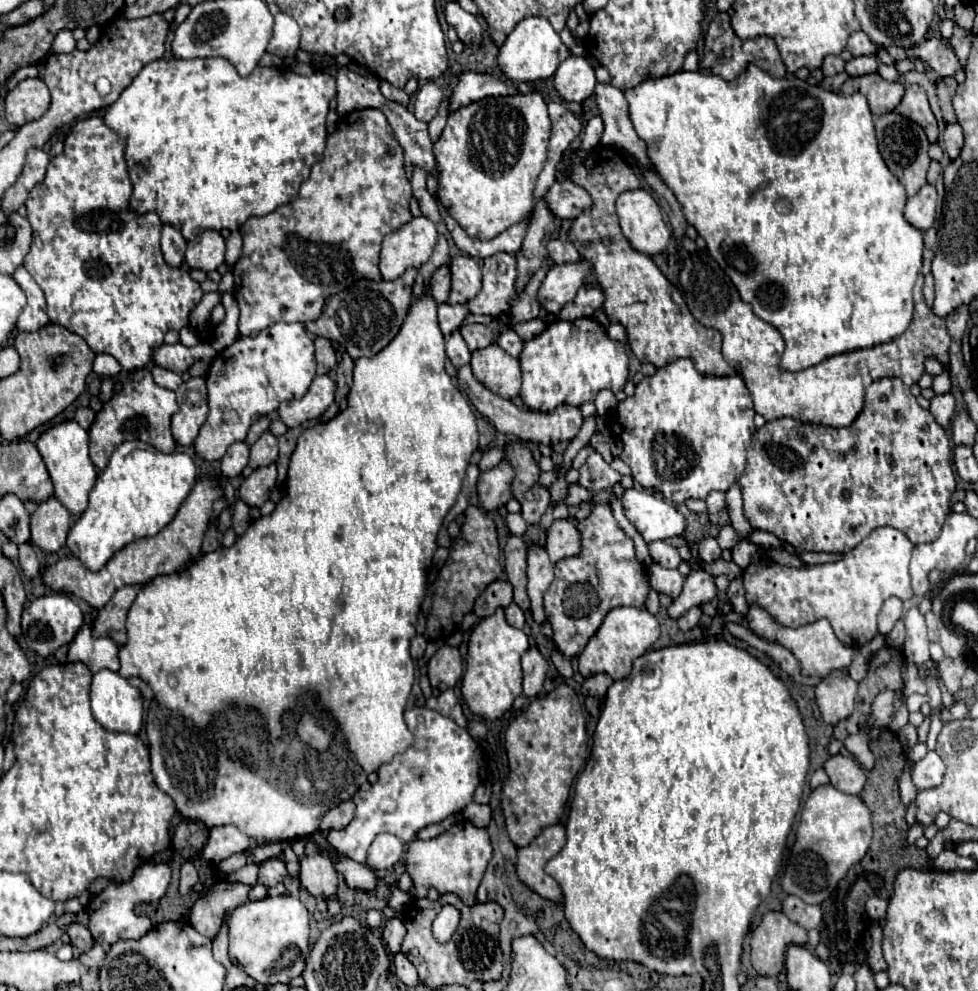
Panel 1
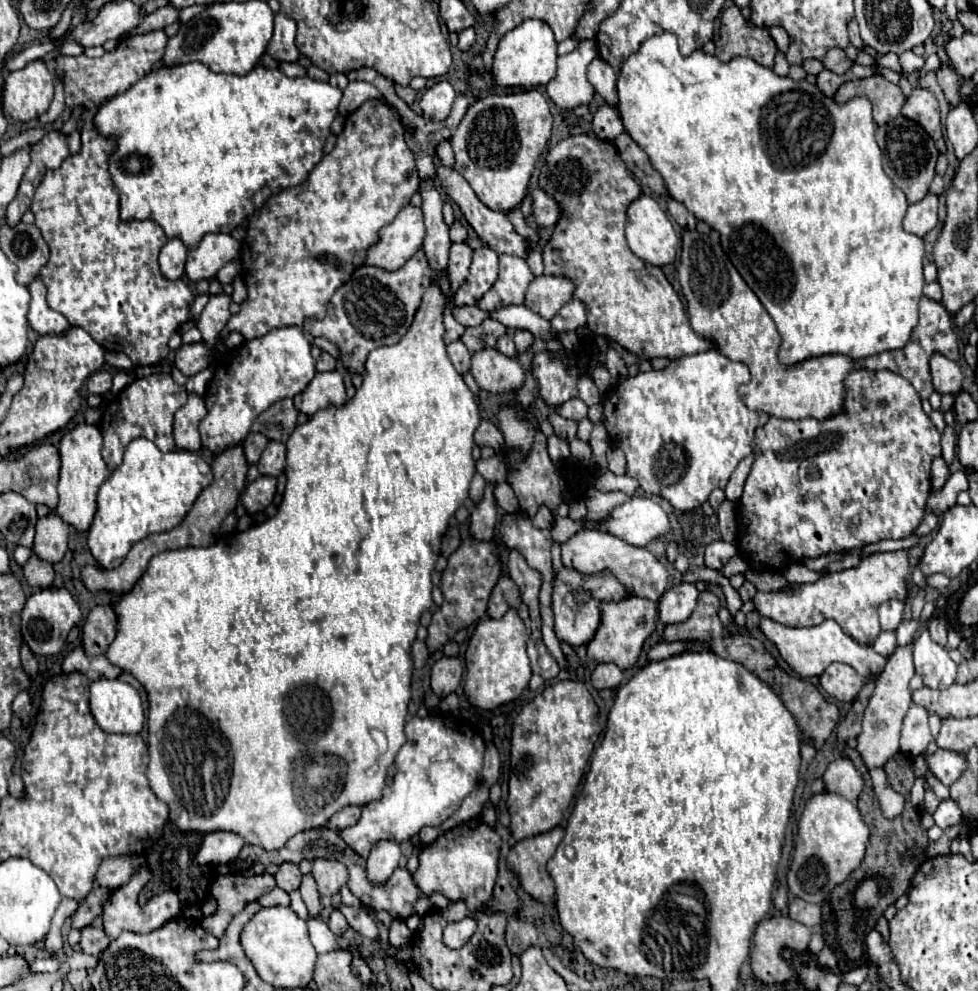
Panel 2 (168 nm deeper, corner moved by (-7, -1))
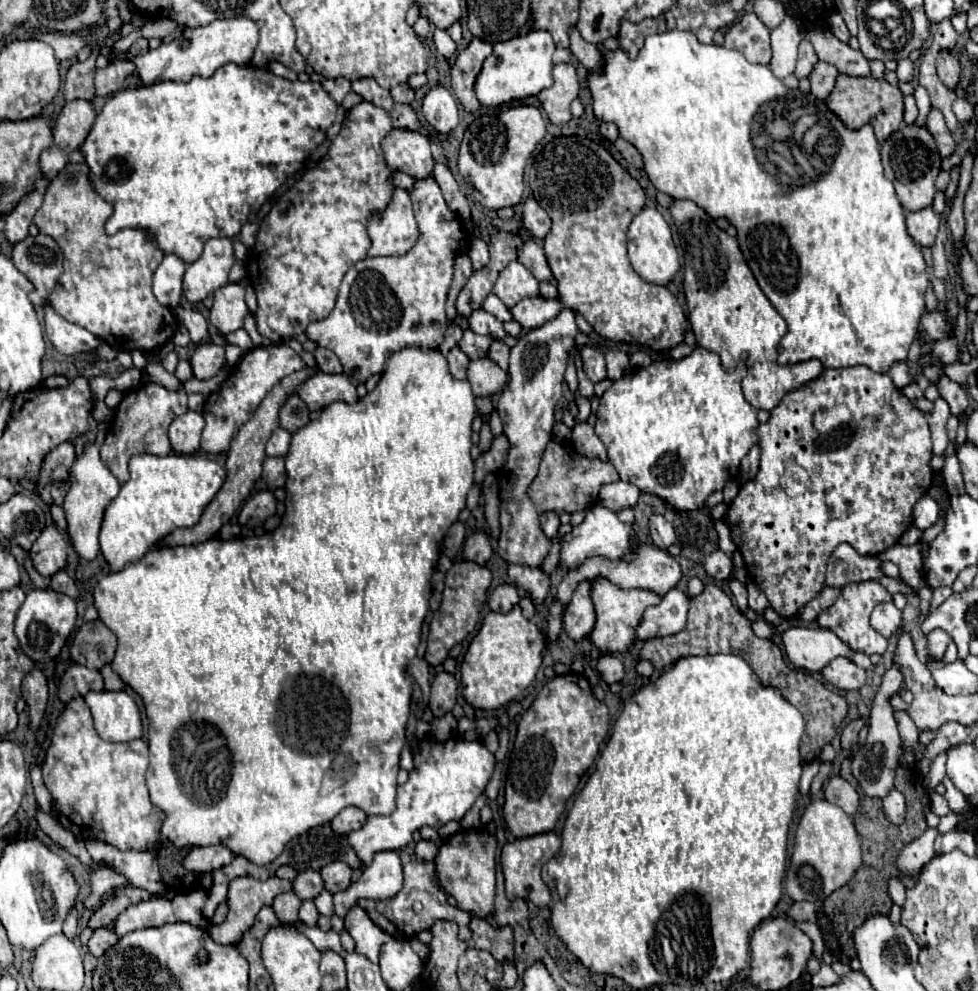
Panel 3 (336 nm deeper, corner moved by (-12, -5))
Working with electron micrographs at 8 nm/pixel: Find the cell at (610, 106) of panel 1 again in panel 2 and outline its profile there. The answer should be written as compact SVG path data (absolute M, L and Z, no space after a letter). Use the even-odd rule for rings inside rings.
M595 57L587 67L587 77L589 77L591 85L595 87L595 91L609 105L615 107L617 105L617 93L615 93L615 71L613 71L613 67L607 61Z

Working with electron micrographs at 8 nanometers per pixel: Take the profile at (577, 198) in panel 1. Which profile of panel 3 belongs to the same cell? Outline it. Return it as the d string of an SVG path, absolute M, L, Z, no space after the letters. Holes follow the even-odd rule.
M528 197L524 201L524 215L522 215L524 227L526 231L536 239L544 239L552 227L552 219L548 217L548 213L538 205L538 201L534 197Z

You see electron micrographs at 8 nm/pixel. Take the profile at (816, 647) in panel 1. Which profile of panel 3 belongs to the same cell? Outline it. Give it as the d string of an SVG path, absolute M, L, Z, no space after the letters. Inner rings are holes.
M790 627L780 633L788 659L804 671L818 673L832 659L846 657L864 671L870 671L874 665L868 655L850 649L834 631L830 629L810 629L810 627Z

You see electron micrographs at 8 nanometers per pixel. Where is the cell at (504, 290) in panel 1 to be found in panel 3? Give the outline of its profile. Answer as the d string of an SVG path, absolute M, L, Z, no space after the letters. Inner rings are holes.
M518 261L508 263L508 267L500 273L492 293L500 297L506 307L514 307L524 297L538 295L538 281L536 277Z

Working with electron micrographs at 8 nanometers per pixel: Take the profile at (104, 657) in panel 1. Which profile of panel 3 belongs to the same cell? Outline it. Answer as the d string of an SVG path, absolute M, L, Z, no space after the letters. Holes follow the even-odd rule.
M72 665L60 679L60 699L68 703L76 695L86 695L88 691L102 691L104 679L98 669L88 669L84 665Z

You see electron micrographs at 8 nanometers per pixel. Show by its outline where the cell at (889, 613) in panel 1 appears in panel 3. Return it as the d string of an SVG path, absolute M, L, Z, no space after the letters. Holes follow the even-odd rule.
M880 603L870 615L872 627L876 627L884 637L894 635L902 625L902 611L894 603Z

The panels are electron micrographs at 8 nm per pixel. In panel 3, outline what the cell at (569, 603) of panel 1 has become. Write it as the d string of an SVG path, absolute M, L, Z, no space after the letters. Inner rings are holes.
M592 581L578 583L570 603L564 609L564 631L574 641L582 641L594 629L596 613L590 593L592 593Z

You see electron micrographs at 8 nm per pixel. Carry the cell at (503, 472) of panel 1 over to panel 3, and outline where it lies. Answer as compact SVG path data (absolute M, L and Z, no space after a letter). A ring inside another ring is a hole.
M474 531L464 543L464 557L484 565L492 557L492 545L484 531Z

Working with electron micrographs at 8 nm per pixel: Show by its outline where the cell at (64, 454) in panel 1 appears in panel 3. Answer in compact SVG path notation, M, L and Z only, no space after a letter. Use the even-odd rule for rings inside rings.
M98 423L96 439L86 445L84 453L76 457L76 461L70 469L70 491L68 491L68 495L64 499L64 505L62 505L66 521L68 521L68 535L72 539L72 545L78 551L78 555L82 559L88 559L88 561L92 561L98 555L98 549L100 549L98 533L100 533L100 523L102 523L104 509L120 491L118 479L110 473L110 469L100 459L100 447L102 447L104 439L106 439L106 425Z

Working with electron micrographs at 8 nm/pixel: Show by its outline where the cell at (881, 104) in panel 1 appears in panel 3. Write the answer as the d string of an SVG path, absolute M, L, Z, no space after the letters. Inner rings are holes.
M838 75L836 87L832 95L826 99L828 107L836 111L836 115L852 129L862 127L864 123L870 123L874 127L876 139L884 141L892 131L896 131L902 123L904 115L904 101L902 91L894 85L890 85L886 79L874 79L874 77L850 77L850 75Z

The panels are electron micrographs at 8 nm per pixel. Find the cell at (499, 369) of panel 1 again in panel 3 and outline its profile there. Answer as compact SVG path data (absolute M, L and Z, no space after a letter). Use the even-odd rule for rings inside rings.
M484 357L484 359L470 361L468 381L476 397L492 397L496 393L502 393L502 389L506 387L508 375L490 357Z

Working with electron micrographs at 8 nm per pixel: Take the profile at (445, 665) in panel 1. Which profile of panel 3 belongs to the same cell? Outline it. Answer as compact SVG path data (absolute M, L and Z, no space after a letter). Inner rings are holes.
M438 673L432 681L432 693L430 693L430 709L436 717L442 717L456 705L458 695L458 683L452 673Z

